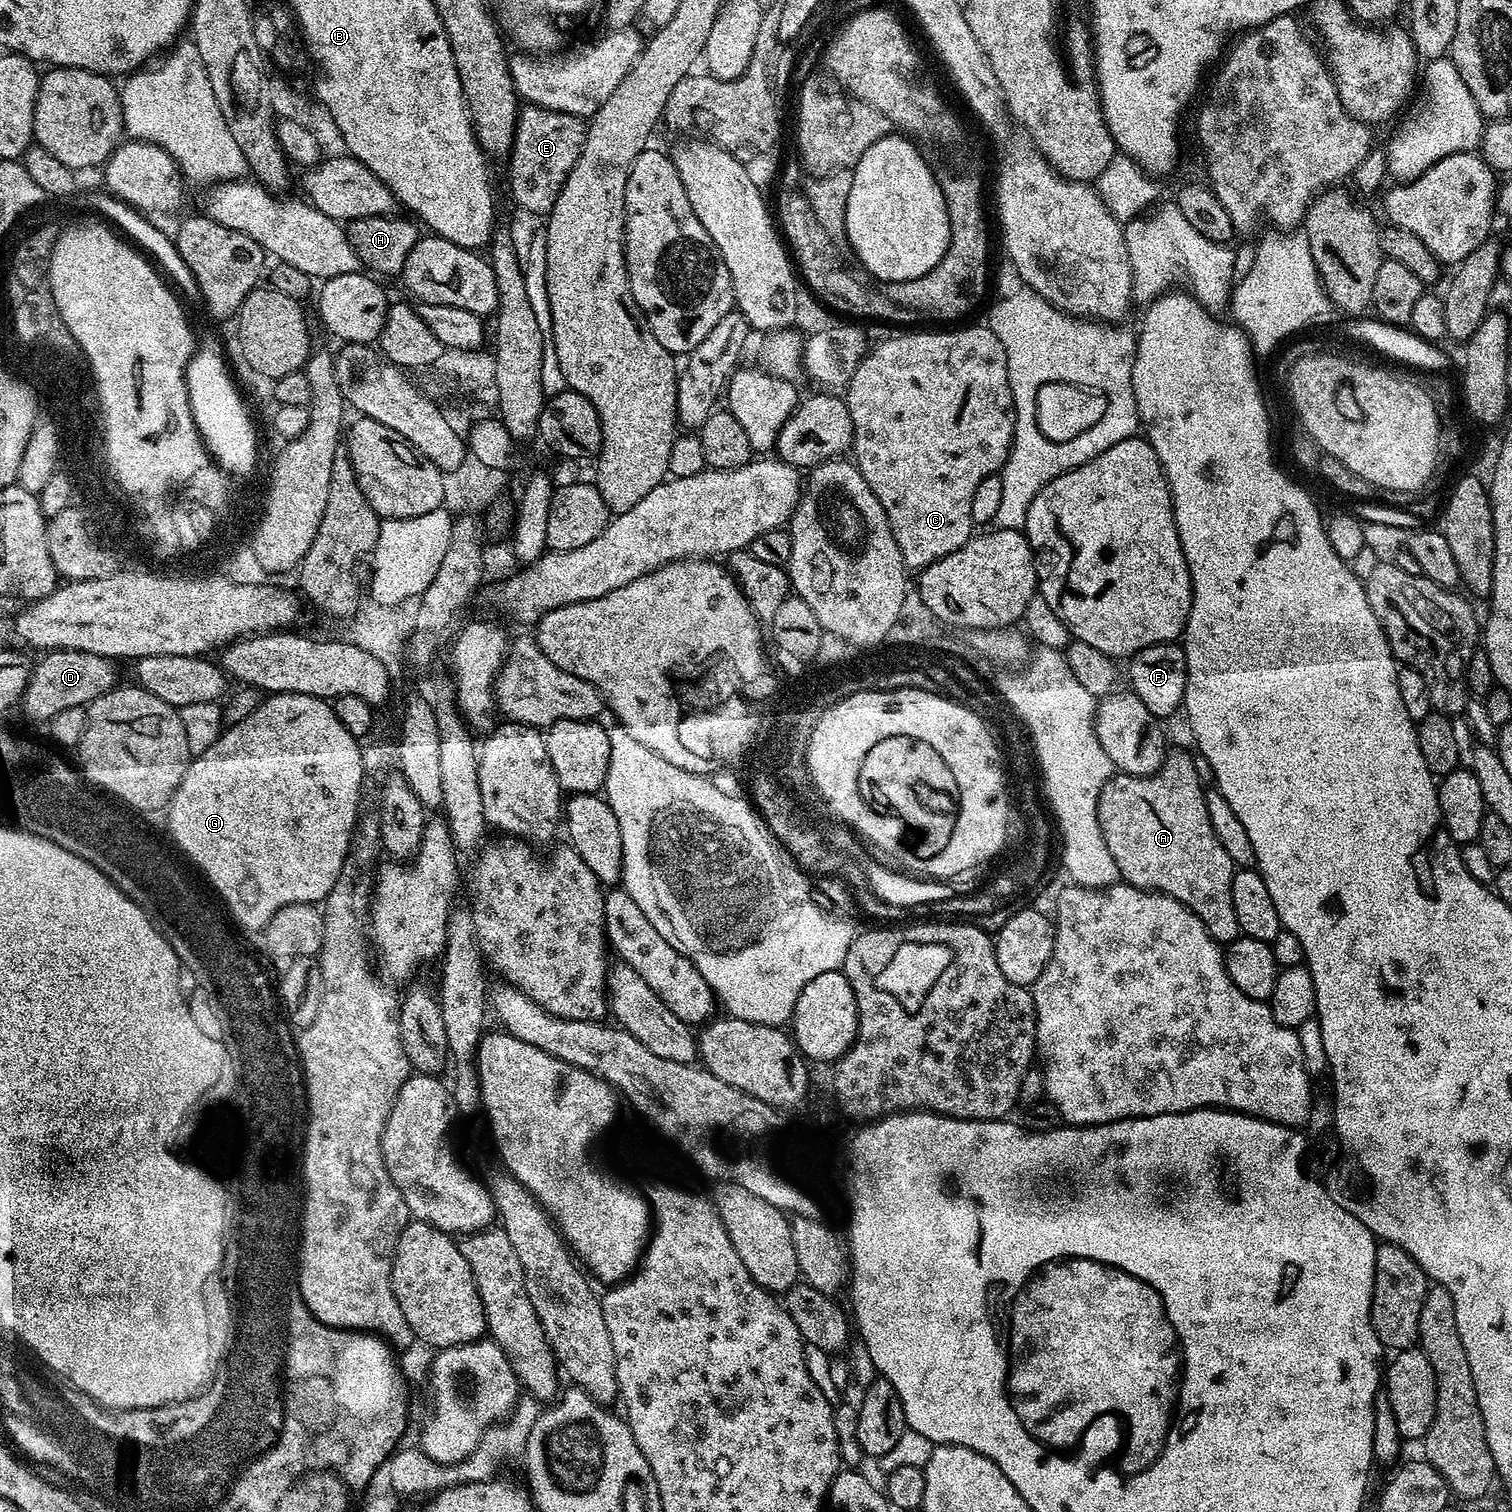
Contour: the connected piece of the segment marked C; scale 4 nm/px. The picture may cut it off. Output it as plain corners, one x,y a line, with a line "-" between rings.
952,328
949,332
904,332
901,336
892,336
881,344
873,343
868,353
858,362
854,374
846,385
846,399
850,410
850,420
854,422
854,438
851,451
856,452
854,463
860,469
862,478
870,490
874,490
874,498
882,502
882,510
886,510
886,518
890,522
890,530
894,534
894,542
898,542
898,550
902,550
905,569
923,570
938,562
943,556
950,555
961,548
974,535
974,525
970,514
970,502
974,499
974,489
982,478
994,476
1008,461
1012,453
1014,438
1014,398
1010,390
1010,378
1006,366
1006,350
1002,342
992,333
991,328

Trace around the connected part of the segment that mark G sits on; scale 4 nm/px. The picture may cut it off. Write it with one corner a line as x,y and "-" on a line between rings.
278,692
275,694
268,694
263,697
261,704
254,710
249,717
243,717
236,723
229,723
225,727
224,731
220,733
220,737
214,742
214,746
210,746
210,750
206,750
200,756
192,756
186,774
182,778
182,782
178,786
178,790
174,790
171,800
166,805
166,813
168,812
168,832
171,843
175,845
177,849
195,867
198,869
201,876
212,885
217,896
224,901
229,913
234,917
235,923
239,925
241,929
244,928
256,928
256,930
262,930
270,922
270,918
274,918
274,914
278,910
282,910
286,906
291,904
314,904
319,905
323,901
324,897
328,895
328,892
334,886
334,882
340,877
340,871
342,870
342,862
346,858
348,853
348,847
352,841
352,831
356,829
356,821
361,815
362,809
360,809
360,787
366,784
366,777
364,774
364,767
362,766
362,744
357,737
350,734
350,730
346,730
346,726
342,726
342,722
338,722
338,714
335,707
329,701
320,700
317,696
311,696
310,694
294,694
293,692

